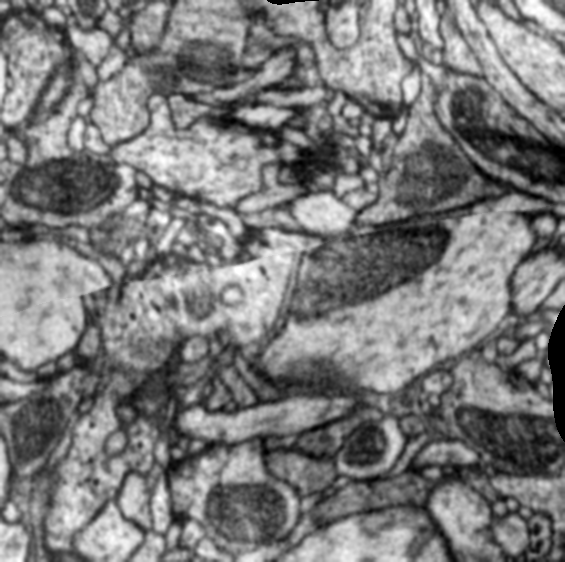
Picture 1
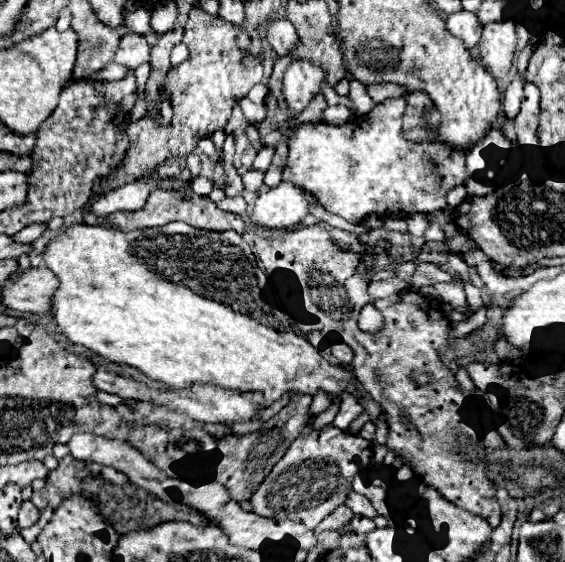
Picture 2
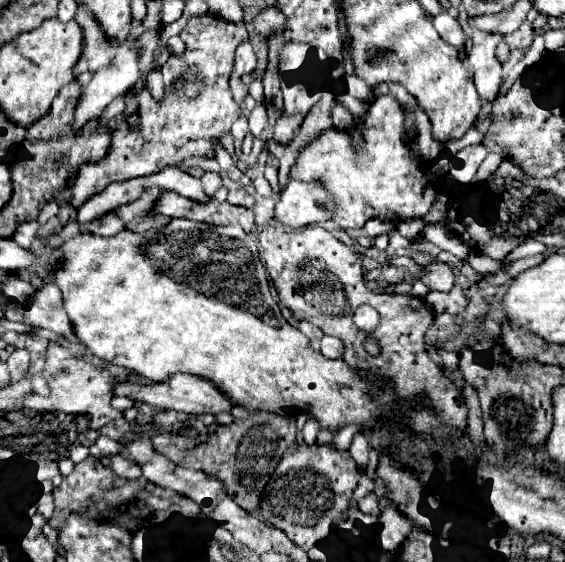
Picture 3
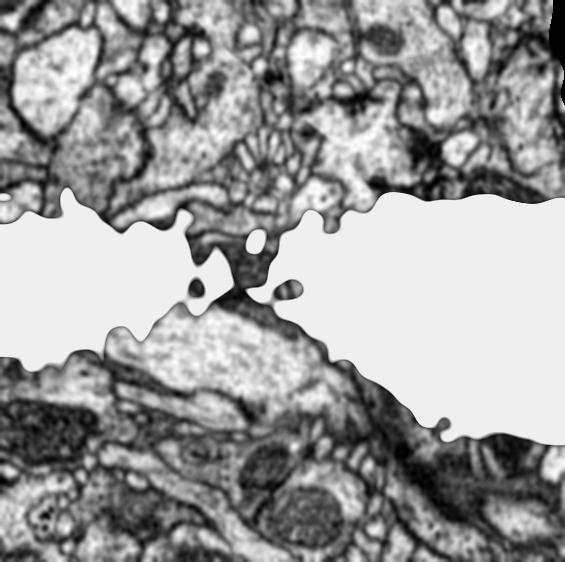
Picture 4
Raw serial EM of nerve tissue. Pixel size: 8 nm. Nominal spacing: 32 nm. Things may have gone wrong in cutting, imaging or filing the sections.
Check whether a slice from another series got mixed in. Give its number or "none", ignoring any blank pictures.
none

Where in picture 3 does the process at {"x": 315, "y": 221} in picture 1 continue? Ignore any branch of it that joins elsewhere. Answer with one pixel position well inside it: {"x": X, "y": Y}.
{"x": 304, "y": 202}

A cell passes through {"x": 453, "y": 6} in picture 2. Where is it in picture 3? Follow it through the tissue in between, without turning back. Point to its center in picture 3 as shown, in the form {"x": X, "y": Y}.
{"x": 427, "y": 0}

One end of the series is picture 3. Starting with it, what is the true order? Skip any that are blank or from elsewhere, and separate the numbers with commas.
3, 4, 2, 1

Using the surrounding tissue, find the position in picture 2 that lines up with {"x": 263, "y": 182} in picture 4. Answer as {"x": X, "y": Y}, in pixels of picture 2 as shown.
{"x": 228, "y": 181}

